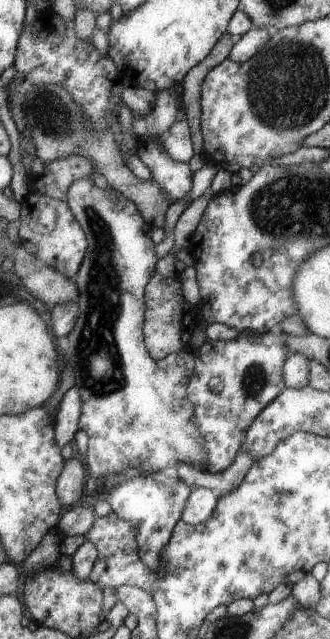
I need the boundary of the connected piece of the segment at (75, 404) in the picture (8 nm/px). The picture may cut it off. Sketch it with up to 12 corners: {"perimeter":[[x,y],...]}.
{"perimeter":[[72,385],[56,408],[56,444],[79,430],[81,388]]}

